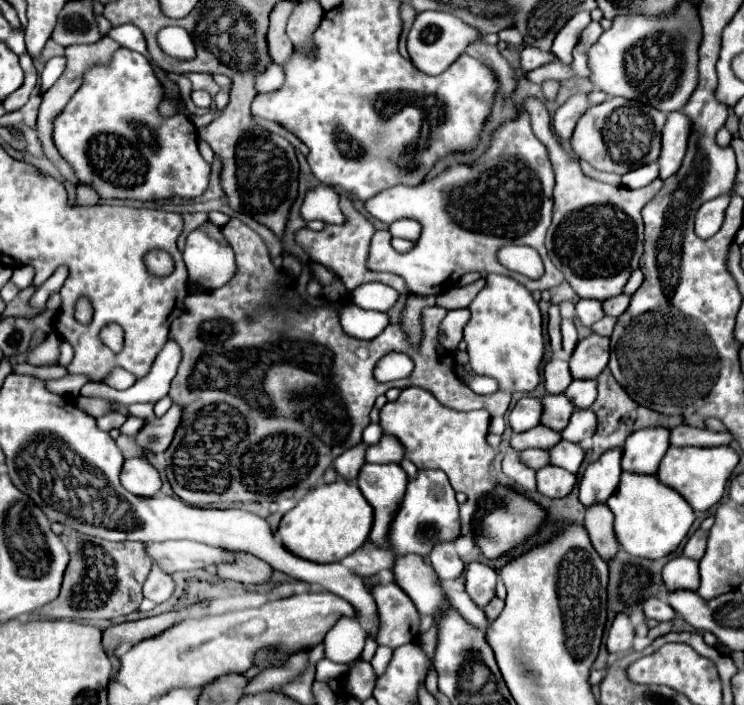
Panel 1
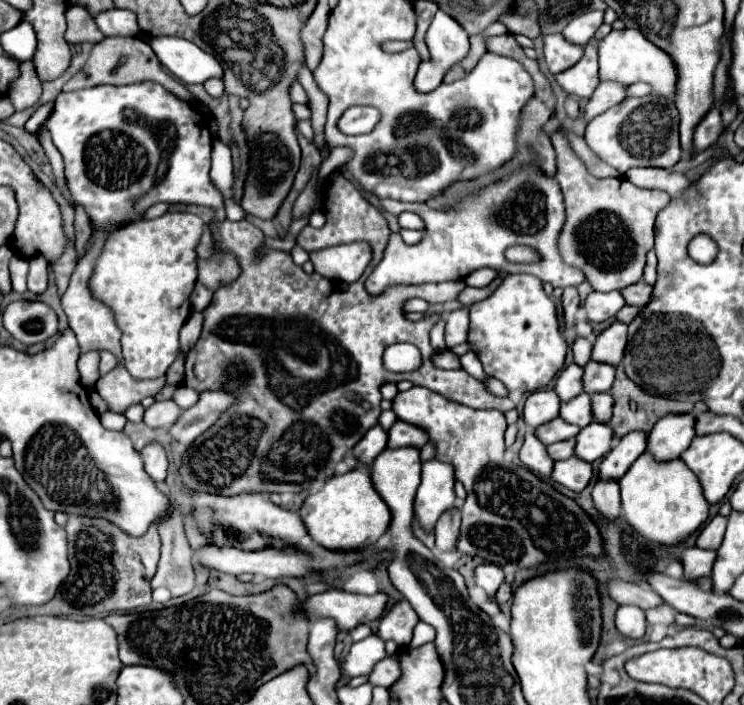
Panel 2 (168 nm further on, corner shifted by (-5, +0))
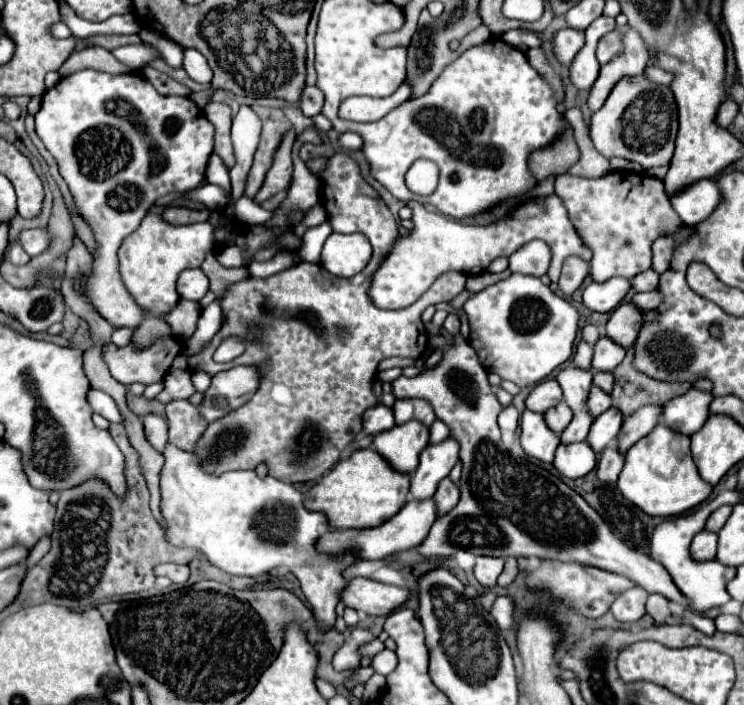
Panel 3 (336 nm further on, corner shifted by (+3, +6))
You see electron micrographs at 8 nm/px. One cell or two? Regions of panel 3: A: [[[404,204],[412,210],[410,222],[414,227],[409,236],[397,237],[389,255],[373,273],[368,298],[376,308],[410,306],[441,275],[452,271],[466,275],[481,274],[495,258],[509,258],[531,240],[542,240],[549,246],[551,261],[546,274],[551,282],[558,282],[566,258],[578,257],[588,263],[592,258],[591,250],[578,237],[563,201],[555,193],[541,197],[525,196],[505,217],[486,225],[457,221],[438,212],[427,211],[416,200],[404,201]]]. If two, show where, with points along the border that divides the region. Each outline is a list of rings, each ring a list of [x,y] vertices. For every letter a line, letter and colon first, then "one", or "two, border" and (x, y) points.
A: one

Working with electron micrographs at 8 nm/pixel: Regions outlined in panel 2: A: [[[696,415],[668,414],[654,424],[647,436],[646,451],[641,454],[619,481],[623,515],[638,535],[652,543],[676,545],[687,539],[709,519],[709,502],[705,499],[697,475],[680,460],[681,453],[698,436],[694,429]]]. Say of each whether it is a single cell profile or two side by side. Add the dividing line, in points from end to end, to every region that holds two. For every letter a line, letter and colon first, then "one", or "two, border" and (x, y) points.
A: two, border (646, 451), (660, 460), (679, 458)

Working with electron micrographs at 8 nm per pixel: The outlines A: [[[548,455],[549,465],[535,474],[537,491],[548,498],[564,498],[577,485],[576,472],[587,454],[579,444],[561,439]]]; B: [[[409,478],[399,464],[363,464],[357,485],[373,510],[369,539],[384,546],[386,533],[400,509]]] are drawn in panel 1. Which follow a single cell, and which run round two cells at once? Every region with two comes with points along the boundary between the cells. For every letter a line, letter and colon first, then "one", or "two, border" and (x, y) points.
A: two, border (549, 465), (563, 467), (575, 475)
B: one

